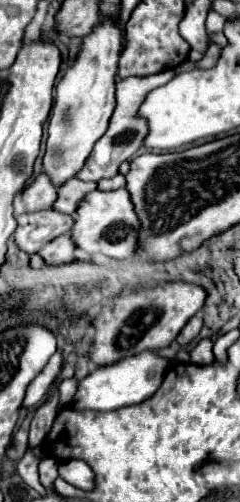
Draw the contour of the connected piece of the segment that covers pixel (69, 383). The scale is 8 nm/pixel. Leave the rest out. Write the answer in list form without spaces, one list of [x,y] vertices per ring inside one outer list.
[[[65,378],[63,382],[61,382],[61,386],[59,386],[59,394],[61,394],[61,406],[65,406],[65,404],[71,404],[71,400],[73,400],[73,396],[75,396],[75,392],[77,392],[77,378]]]

